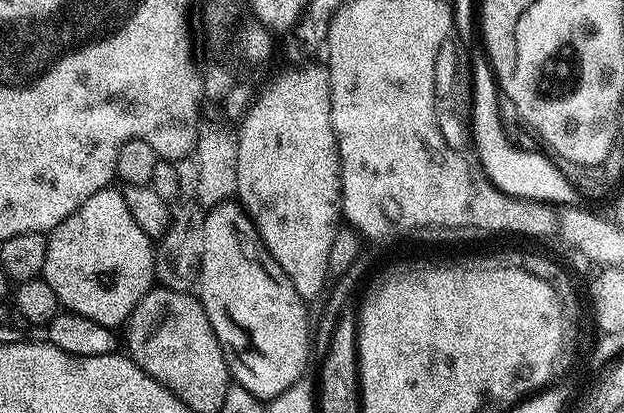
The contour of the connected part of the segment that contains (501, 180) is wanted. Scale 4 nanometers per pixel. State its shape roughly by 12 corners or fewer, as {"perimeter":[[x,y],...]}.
{"perimeter":[[473,58],[472,145],[510,197],[574,205],[578,192],[543,152],[512,145],[500,87]]}

